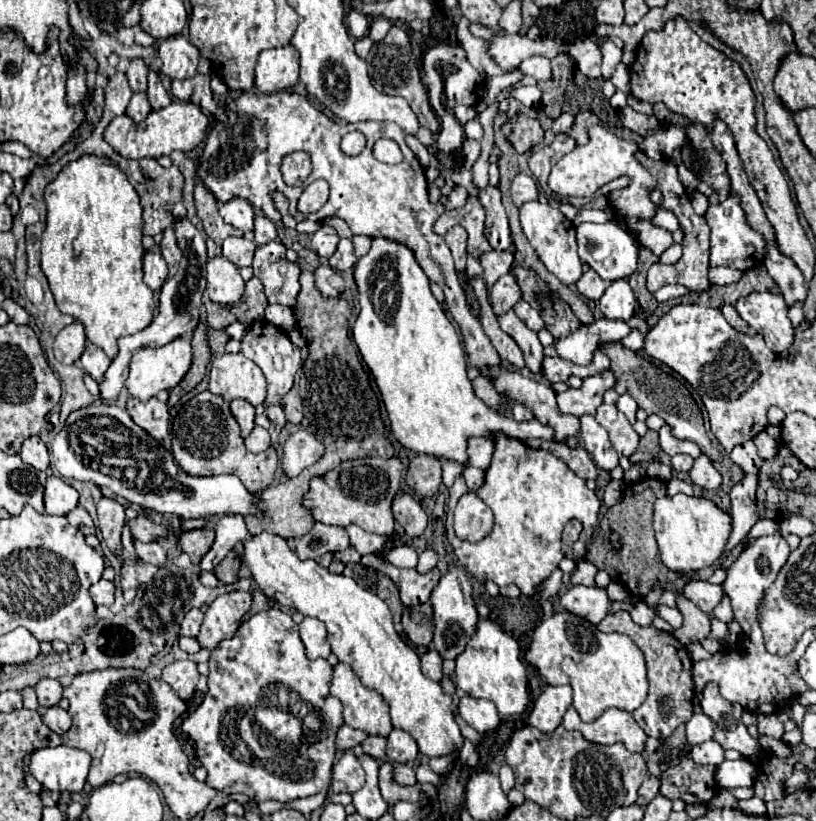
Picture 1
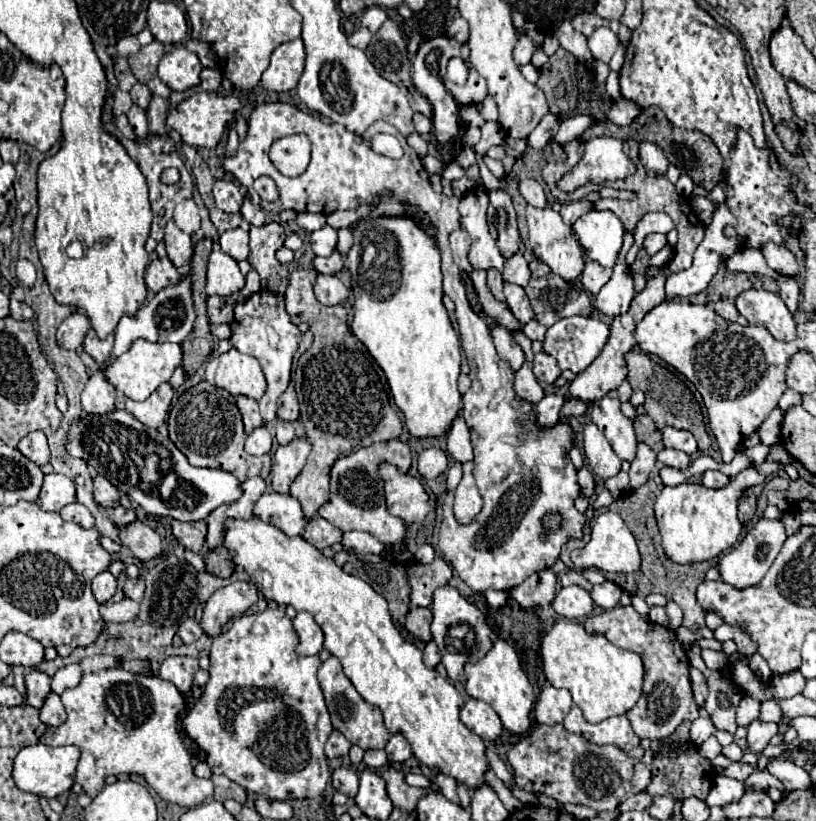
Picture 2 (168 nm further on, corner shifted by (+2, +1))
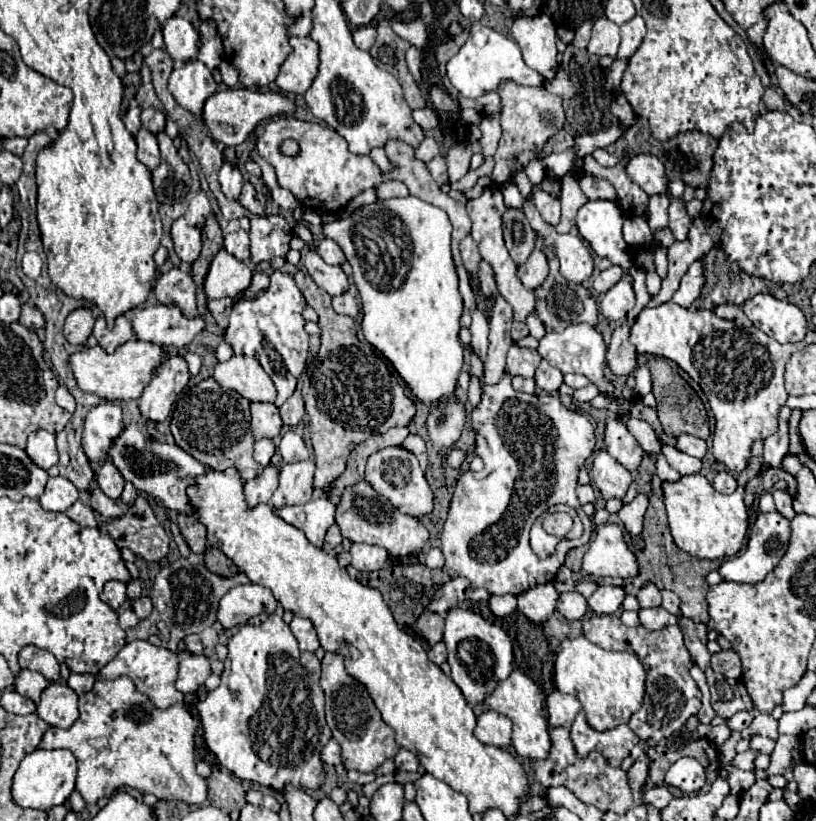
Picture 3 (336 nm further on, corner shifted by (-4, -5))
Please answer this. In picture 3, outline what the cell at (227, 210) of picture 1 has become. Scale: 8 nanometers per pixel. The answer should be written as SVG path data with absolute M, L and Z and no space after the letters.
M224 161L224 165L220 167L220 173L218 173L218 181L220 181L226 197L238 199L238 195L242 191L242 185L244 185L244 177L242 177L240 169L236 169L232 163Z

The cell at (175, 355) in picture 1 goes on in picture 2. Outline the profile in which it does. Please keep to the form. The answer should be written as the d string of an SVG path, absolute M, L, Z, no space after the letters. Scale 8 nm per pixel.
M138 339L124 355L118 357L118 361L114 365L110 365L104 371L104 375L126 397L130 397L134 401L144 401L144 399L150 397L152 391L158 389L158 385L162 385L164 381L170 381L174 369L180 363L182 363L182 347L180 345L174 345L174 343L150 343L150 341Z

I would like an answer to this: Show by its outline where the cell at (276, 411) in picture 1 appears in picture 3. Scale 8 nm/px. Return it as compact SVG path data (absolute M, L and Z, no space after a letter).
M288 431L288 433L282 435L282 441L280 441L278 449L280 449L286 463L296 463L296 461L310 459L310 453L308 453L302 437L294 431Z

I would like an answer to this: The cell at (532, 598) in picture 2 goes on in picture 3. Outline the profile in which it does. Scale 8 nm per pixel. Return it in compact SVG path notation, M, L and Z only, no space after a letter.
M552 583L536 585L518 595L518 611L526 615L532 623L544 623L556 611L556 601L558 591L554 589Z

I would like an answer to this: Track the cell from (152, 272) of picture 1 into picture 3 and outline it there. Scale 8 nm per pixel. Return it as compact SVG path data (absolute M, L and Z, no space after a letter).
M178 267L170 269L166 275L160 275L154 287L154 295L164 305L176 305L188 319L200 317L196 305L196 285L192 277Z

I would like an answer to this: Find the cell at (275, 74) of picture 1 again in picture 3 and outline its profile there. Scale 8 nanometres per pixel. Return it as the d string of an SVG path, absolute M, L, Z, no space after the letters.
M292 37L292 53L282 63L276 85L284 93L302 95L318 75L318 43L310 37Z

